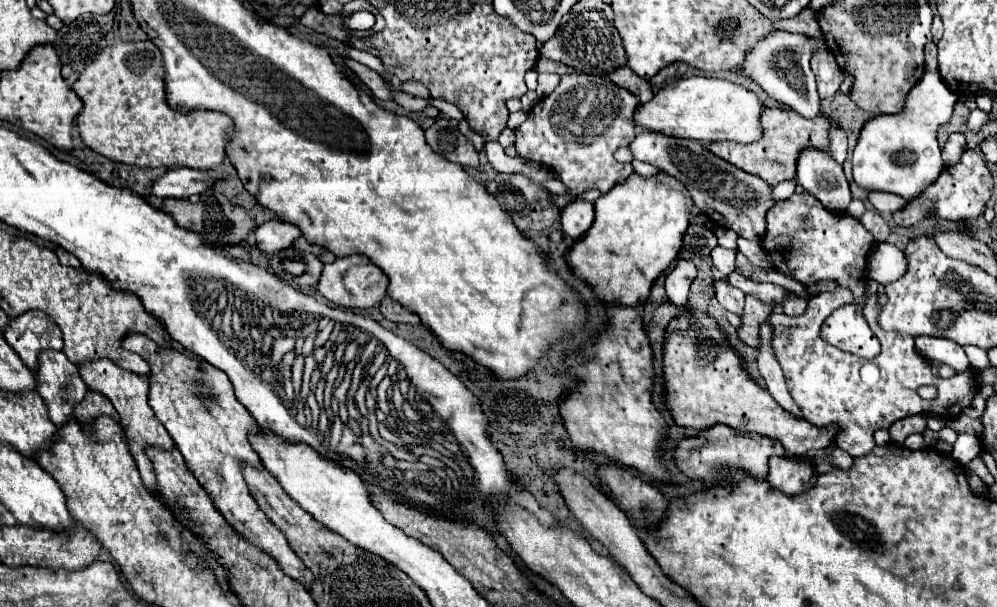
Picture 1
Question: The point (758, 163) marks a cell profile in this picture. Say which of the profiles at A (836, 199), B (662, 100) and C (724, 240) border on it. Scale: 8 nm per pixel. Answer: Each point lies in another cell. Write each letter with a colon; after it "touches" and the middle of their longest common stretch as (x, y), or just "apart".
A: touches (801, 152)
B: touches (743, 142)
C: apart

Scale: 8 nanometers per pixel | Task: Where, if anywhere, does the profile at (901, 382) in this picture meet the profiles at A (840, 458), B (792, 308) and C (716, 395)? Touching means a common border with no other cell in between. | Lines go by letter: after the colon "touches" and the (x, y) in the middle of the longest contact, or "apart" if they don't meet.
A: touches (844, 450)
B: touches (797, 314)
C: touches (822, 427)

